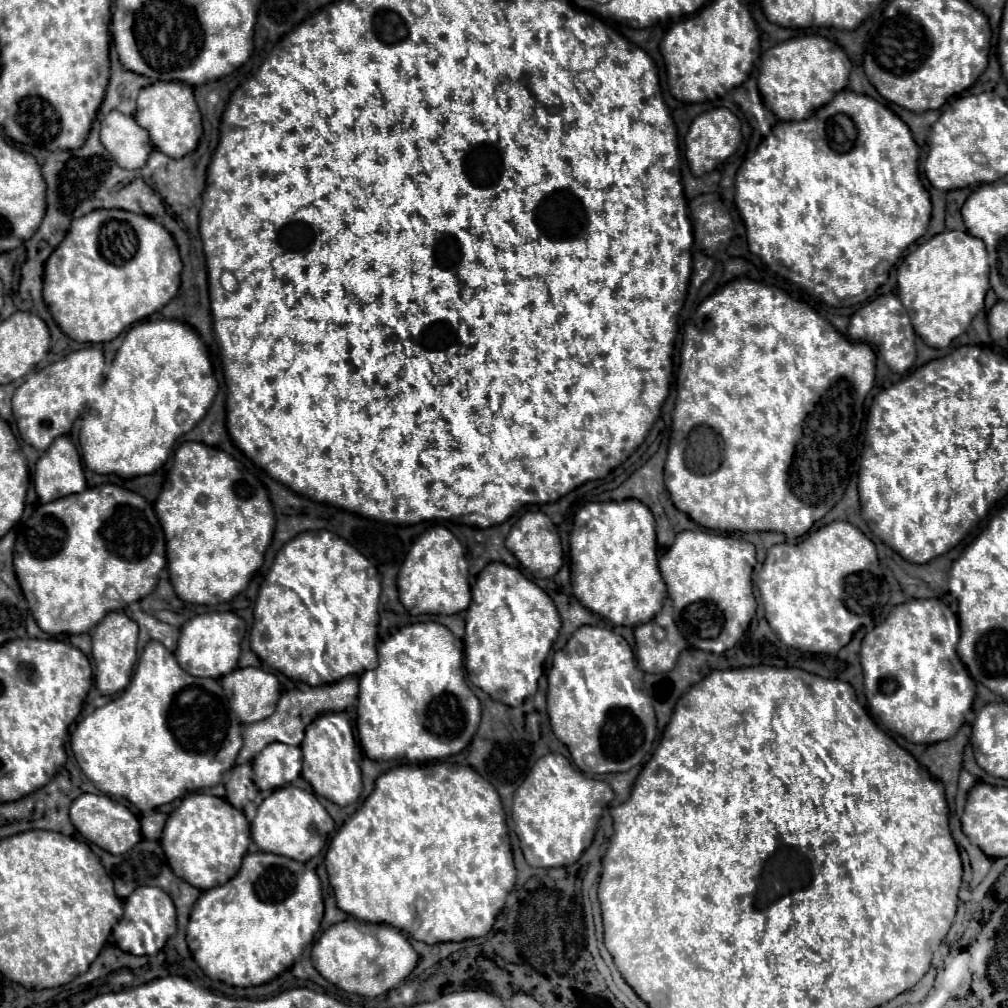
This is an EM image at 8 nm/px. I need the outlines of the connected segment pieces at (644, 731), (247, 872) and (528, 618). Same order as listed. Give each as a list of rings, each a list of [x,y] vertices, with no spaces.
[[[581,626],[567,646],[553,656],[553,666],[547,674],[549,694],[547,694],[547,712],[555,736],[569,748],[575,766],[585,774],[609,774],[609,772],[627,772],[629,768],[643,762],[651,752],[655,742],[655,710],[651,696],[641,688],[643,672],[633,676],[633,652],[629,644],[613,634],[607,628],[599,626]]]
[[[255,852],[243,858],[237,876],[223,886],[205,890],[195,902],[187,924],[187,944],[195,962],[209,978],[249,988],[271,982],[291,968],[313,942],[321,920],[323,896],[315,870],[285,856]]]
[[[491,562],[477,576],[473,600],[465,612],[465,670],[469,680],[493,700],[517,708],[538,689],[544,663],[561,630],[553,600],[517,568]]]

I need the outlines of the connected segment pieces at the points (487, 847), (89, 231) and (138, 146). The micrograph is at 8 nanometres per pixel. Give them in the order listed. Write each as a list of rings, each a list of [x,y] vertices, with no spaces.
[[[435,762],[435,764],[423,764],[423,766],[399,766],[395,770],[389,770],[385,774],[381,774],[375,782],[375,790],[373,794],[365,800],[363,808],[357,810],[357,814],[353,814],[333,836],[327,856],[325,856],[325,868],[329,874],[329,882],[333,886],[335,898],[337,898],[337,906],[355,916],[357,920],[365,920],[365,922],[383,922],[389,924],[397,930],[407,932],[409,936],[413,936],[415,940],[427,942],[427,944],[437,944],[437,942],[461,942],[467,938],[479,938],[479,936],[487,936],[489,930],[495,924],[497,914],[503,910],[505,906],[505,898],[507,894],[513,890],[515,886],[515,866],[513,866],[513,854],[511,854],[511,846],[509,846],[509,834],[507,834],[507,826],[505,826],[505,816],[503,816],[503,808],[501,808],[501,800],[497,790],[493,790],[493,784],[485,778],[481,778],[481,774],[477,774],[471,766],[463,766],[463,764],[451,764],[451,762]]]
[[[93,210],[71,222],[65,240],[45,262],[43,298],[59,328],[75,342],[109,342],[127,326],[161,310],[181,284],[181,258],[173,236],[153,218],[127,210]]]
[[[117,110],[109,112],[101,122],[101,144],[113,160],[127,170],[145,166],[153,150],[147,130],[143,130],[133,116]]]

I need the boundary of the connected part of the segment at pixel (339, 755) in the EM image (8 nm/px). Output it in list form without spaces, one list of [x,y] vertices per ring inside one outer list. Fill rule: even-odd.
[[[328,712],[319,716],[317,720],[313,720],[307,730],[305,730],[305,738],[301,742],[301,750],[303,750],[303,778],[313,786],[317,796],[323,796],[339,806],[347,806],[353,804],[359,794],[361,794],[361,768],[359,763],[363,757],[362,751],[353,738],[352,725],[344,712]]]

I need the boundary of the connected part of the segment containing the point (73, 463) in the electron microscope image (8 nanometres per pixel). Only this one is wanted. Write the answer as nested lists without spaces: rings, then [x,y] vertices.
[[[61,436],[37,462],[35,492],[41,502],[51,502],[83,490],[85,474],[81,458],[71,440],[67,436]]]

